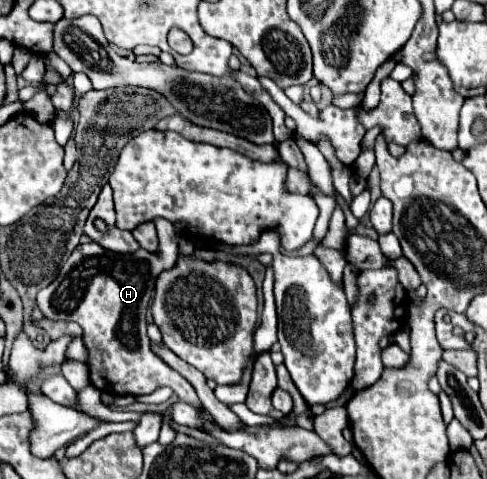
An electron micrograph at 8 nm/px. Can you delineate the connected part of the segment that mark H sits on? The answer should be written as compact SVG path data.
M166 219L154 223L160 235L162 257L148 251L114 253L98 243L82 243L64 263L58 279L36 295L36 305L42 317L50 321L76 321L82 329L82 341L88 349L90 385L112 395L148 395L158 387L170 387L180 401L202 407L194 387L170 369L150 347L146 335L146 311L150 307L156 279L162 271L174 267L178 259L178 233Z

